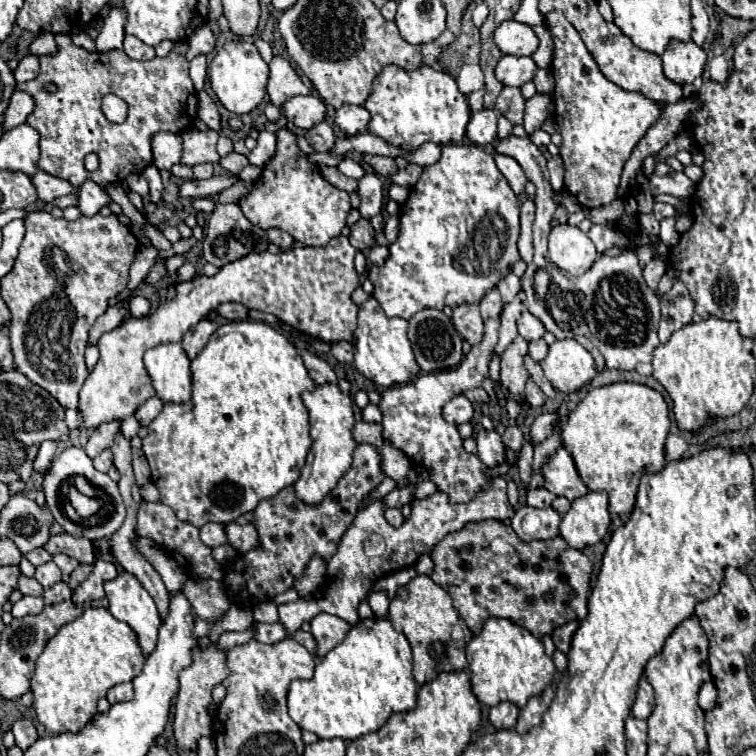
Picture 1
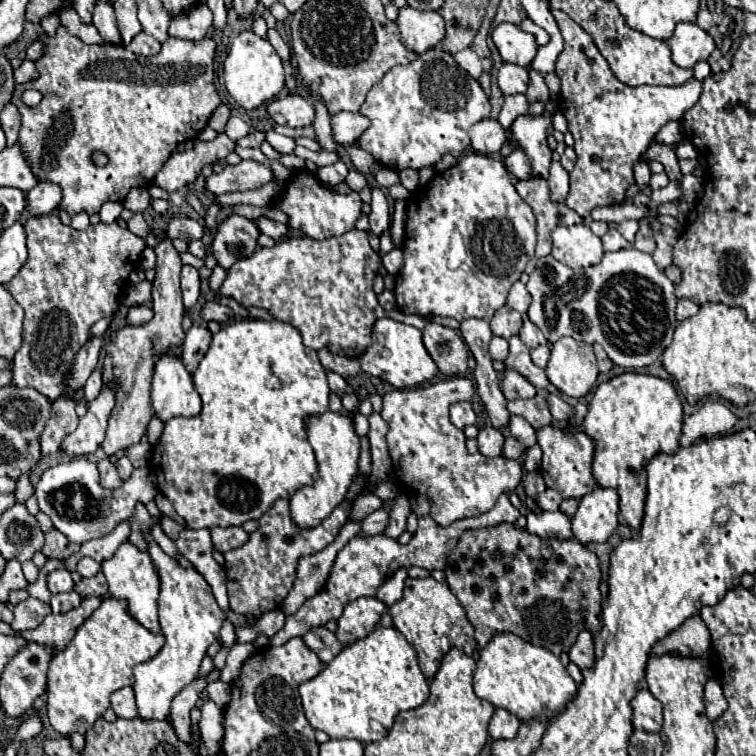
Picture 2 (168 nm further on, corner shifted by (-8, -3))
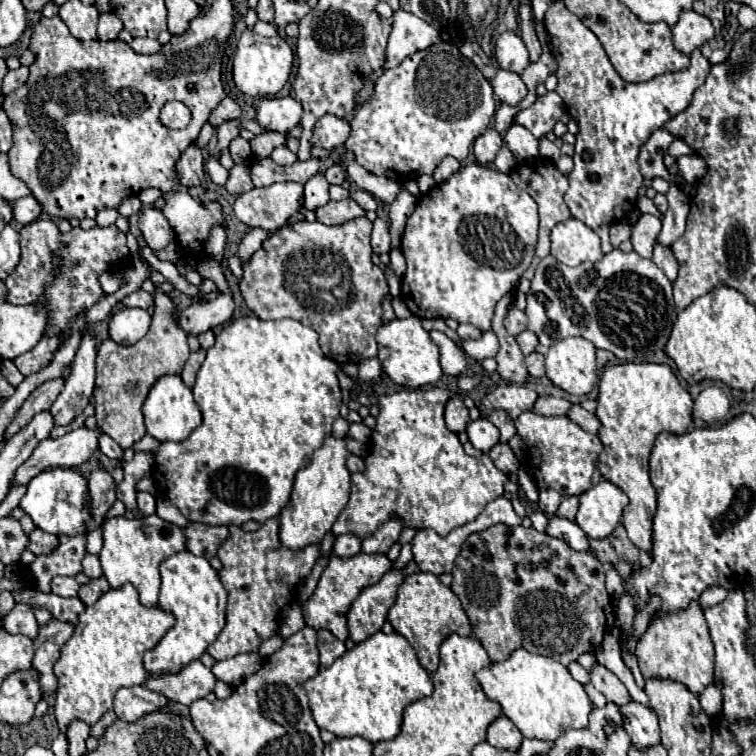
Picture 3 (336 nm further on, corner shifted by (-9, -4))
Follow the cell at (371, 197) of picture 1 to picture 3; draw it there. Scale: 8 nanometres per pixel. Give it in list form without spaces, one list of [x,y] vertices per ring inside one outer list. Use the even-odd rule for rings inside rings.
[[[377,218],[373,222],[373,234],[371,234],[371,248],[375,254],[387,254],[391,250],[391,238],[389,238],[389,226],[385,220]]]

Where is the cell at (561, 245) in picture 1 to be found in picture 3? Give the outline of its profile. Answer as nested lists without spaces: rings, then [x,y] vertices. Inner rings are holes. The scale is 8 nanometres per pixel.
[[[577,218],[559,222],[551,230],[551,254],[565,266],[579,266],[585,260],[599,262],[603,258],[599,236]]]

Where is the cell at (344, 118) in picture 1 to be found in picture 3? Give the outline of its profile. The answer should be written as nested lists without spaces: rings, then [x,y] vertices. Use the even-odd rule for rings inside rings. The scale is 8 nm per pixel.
[[[327,114],[317,120],[317,126],[313,128],[311,144],[317,148],[333,150],[335,146],[341,146],[349,138],[349,132],[351,132],[351,126],[347,120]]]

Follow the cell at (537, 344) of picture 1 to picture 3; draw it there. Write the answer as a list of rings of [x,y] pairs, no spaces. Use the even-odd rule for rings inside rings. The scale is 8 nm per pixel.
[[[533,352],[525,358],[525,364],[527,364],[527,370],[529,370],[529,376],[533,378],[541,378],[545,374],[545,356],[539,354],[539,352]]]

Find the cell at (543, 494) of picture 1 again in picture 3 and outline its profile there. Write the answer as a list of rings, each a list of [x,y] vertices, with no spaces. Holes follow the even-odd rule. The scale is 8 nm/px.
[[[541,490],[541,492],[539,492],[539,502],[537,502],[537,506],[539,506],[539,510],[543,510],[547,516],[553,516],[553,514],[557,512],[561,500],[563,500],[563,496],[561,496],[559,492],[555,492],[555,490]]]

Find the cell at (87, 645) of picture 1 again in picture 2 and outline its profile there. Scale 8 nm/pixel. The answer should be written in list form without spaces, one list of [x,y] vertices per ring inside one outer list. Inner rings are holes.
[[[114,597],[102,605],[78,627],[74,639],[50,661],[46,707],[48,719],[56,733],[68,737],[74,731],[86,733],[98,717],[110,707],[110,695],[126,685],[134,685],[132,669],[156,657],[164,637],[150,633],[126,613],[126,603]]]

